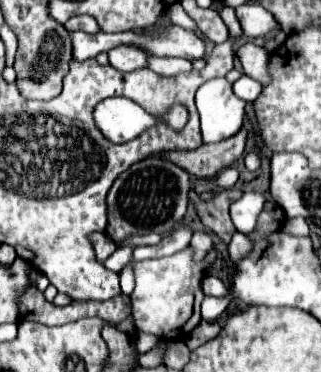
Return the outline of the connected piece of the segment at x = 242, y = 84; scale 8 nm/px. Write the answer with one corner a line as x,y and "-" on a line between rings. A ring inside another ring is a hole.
240,76
234,82
234,94
246,102
254,102
260,96
260,90
262,90
262,86
256,80
252,80
250,76

